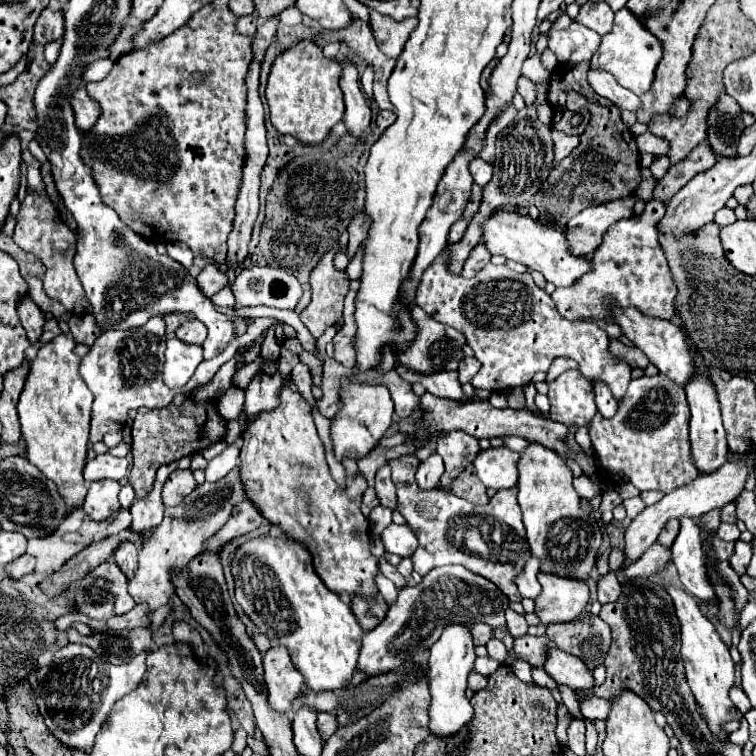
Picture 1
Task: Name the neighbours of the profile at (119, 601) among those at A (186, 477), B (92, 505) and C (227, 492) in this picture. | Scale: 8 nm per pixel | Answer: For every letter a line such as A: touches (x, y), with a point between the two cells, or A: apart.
A: apart
B: apart
C: touches (129, 593)

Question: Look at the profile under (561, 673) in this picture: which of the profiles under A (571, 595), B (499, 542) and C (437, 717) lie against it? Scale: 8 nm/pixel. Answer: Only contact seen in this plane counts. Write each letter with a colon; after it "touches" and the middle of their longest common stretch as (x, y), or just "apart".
A: apart
B: apart
C: apart

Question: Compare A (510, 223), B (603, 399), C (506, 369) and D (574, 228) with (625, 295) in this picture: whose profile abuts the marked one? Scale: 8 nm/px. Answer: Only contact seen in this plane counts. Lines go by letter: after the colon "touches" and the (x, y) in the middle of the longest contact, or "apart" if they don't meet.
A: touches (579, 277)
B: apart
C: touches (561, 313)
D: touches (608, 228)

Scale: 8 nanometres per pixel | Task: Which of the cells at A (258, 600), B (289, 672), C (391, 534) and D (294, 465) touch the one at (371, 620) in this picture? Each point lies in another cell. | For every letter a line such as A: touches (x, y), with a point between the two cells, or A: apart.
A: touches (356, 618)
B: apart
C: apart
D: touches (365, 594)

